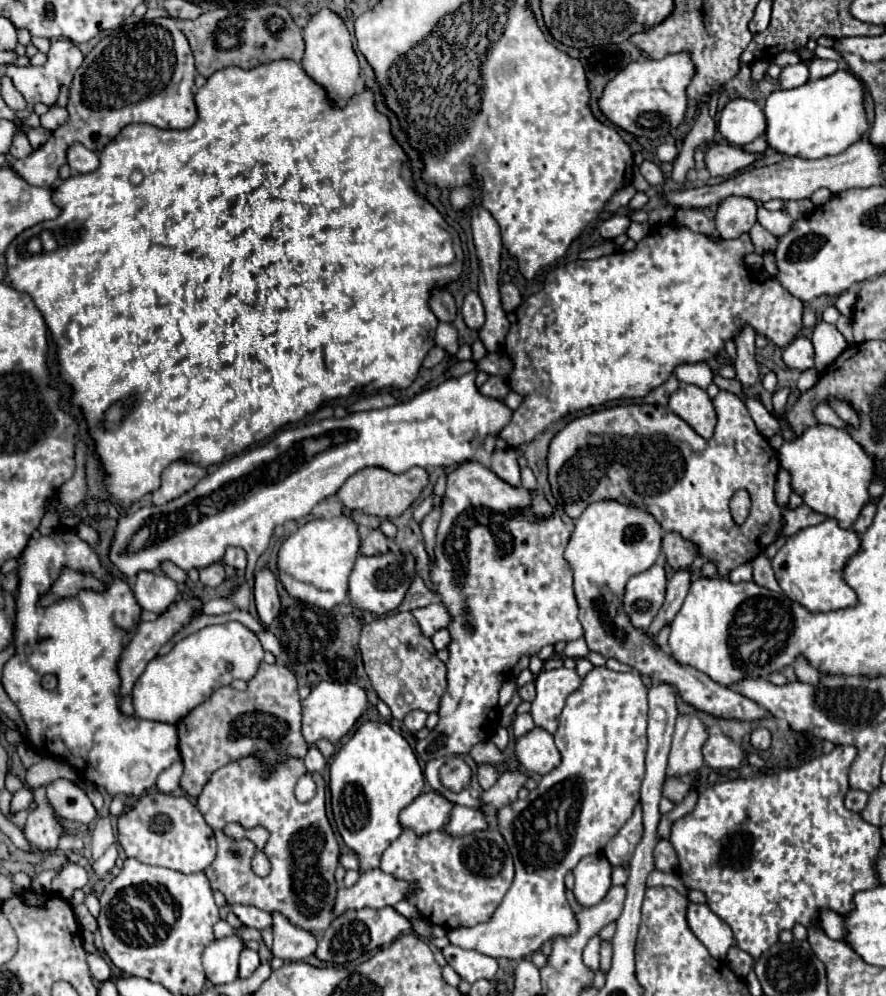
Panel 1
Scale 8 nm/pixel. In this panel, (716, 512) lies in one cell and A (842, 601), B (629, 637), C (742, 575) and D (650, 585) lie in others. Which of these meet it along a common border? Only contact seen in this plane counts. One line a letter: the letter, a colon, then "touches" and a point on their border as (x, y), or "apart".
A: touches (807, 527)
B: touches (624, 503)
C: touches (736, 567)
D: apart

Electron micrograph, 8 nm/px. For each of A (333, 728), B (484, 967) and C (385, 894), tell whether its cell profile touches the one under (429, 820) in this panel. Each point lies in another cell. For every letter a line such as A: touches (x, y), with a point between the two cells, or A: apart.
A: apart
B: apart
C: apart

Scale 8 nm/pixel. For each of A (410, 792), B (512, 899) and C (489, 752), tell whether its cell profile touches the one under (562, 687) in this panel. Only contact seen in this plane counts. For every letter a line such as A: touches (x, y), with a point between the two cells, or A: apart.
A: apart
B: touches (564, 705)
C: apart

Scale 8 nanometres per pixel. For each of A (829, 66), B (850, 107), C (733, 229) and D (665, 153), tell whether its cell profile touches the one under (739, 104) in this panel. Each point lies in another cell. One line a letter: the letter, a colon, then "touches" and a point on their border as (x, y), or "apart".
A: apart
B: touches (766, 121)
C: apart
D: apart

